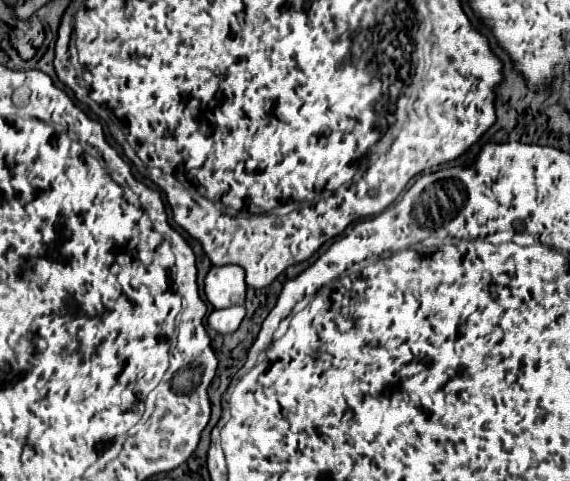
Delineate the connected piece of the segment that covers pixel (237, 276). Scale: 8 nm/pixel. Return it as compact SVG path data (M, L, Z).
M238 265L212 267L204 281L204 293L214 309L224 309L232 305L244 305L246 283L244 269Z

